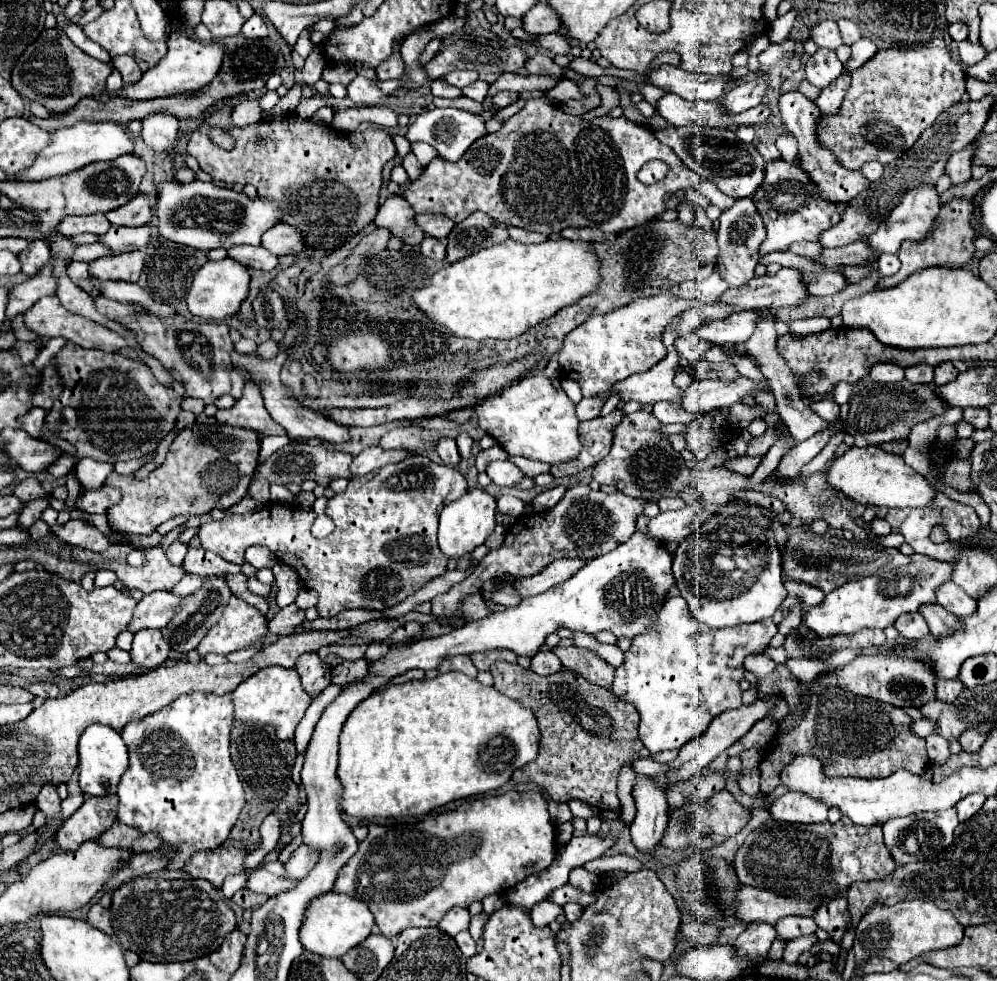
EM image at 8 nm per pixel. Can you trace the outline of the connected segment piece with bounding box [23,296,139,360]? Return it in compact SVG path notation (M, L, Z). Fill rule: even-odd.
M47 296L47 298L41 298L39 302L35 302L35 306L23 314L23 320L25 320L25 326L31 332L39 334L39 336L45 336L45 338L63 336L63 338L67 338L67 340L71 340L71 342L75 342L77 346L83 346L83 348L101 348L101 350L107 350L107 352L119 350L119 352L127 354L129 358L139 360L137 354L125 344L125 340L117 332L113 332L113 330L109 330L109 328L105 328L101 324L95 324L95 322L83 318L83 316L77 316L77 314L67 312L61 306L61 302L59 302L57 296Z

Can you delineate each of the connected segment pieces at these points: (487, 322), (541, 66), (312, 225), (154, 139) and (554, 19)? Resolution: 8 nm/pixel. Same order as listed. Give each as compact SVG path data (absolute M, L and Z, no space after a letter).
M509 238L459 262L445 264L431 274L427 286L413 290L411 300L431 322L447 328L453 336L515 338L563 306L591 294L599 280L599 262L587 242L563 238L525 246Z
M537 54L537 56L529 58L529 60L527 60L527 64L525 64L525 68L527 68L527 72L529 72L529 74L555 76L555 78L565 76L565 68L563 68L563 66L559 66L559 64L555 64L555 62L553 62L553 58L543 56L543 54Z
M219 110L207 122L203 122L193 134L187 144L187 152L197 158L203 172L211 174L213 182L239 182L239 184L253 184L259 190L259 196L273 198L285 212L283 222L297 226L303 236L307 248L317 250L333 250L343 246L351 236L355 236L363 226L367 226L377 210L379 210L379 190L381 190L381 170L383 166L397 156L393 138L387 130L379 128L367 128L365 132L357 134L357 140L365 140L361 144L351 144L349 136L331 130L327 126L317 126L307 120L301 120L293 112L285 114L281 120L275 122L257 122L245 128L233 128L231 134L235 138L235 146L231 150L225 150L211 142L209 130L213 126L229 128L231 124L231 112Z
M167 112L143 118L143 132L141 132L143 142L155 152L169 150L177 140L177 132L179 132L179 120Z
M537 2L523 16L523 28L531 34L551 34L561 28L561 18L547 2Z

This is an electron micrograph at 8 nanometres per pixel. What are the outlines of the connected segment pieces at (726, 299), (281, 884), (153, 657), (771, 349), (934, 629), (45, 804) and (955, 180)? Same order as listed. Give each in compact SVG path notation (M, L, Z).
M781 268L775 276L753 278L747 286L729 288L717 300L731 306L733 312L753 310L753 308L781 308L791 304L801 304L807 296L805 284L801 282L801 272Z
M279 860L265 862L265 864L257 866L247 880L249 890L261 892L261 894L267 894L267 896L275 896L279 892L285 892L285 890L293 888L295 884L297 884L297 880L285 878L285 868Z
M139 630L133 638L131 658L139 662L143 668L151 670L161 666L169 656L169 642L163 638L161 630Z
M765 318L759 320L755 334L743 344L743 350L745 350L751 358L755 358L759 370L761 370L763 376L771 382L771 392L773 392L775 402L777 402L777 414L779 414L781 420L787 424L791 436L793 436L797 442L811 438L815 432L819 432L819 430L823 430L823 428L827 426L827 422L825 422L823 418L819 418L819 416L817 416L807 404L803 404L803 400L799 398L801 394L799 394L799 388L797 388L797 384L795 384L795 376L791 374L789 366L783 362L783 358L781 358L779 352L777 352L777 334L775 334L775 322L773 322L773 320L765 320Z
M931 602L931 606L919 606L919 614L923 614L923 618L927 620L931 636L935 636L935 638L943 636L943 634L949 634L953 628L959 626L957 616L953 616L943 606L933 604L933 602Z
M47 784L37 798L37 808L47 816L47 822L57 820L59 812L61 812L61 800L57 796L57 790L53 784Z
M973 144L965 146L963 150L951 154L947 166L945 166L945 174L951 178L951 184L963 184L967 180L971 180L971 158L973 158Z

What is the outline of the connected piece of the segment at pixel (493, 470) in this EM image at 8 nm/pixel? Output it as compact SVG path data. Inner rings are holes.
M491 460L485 472L497 486L513 486L523 476L523 472L509 460Z

